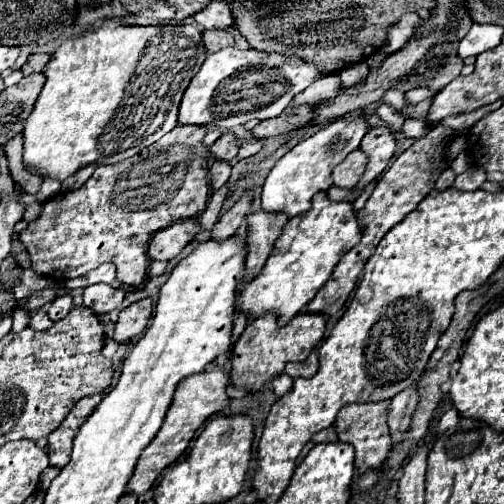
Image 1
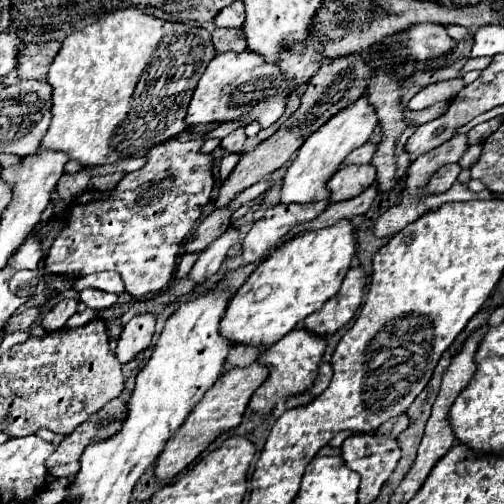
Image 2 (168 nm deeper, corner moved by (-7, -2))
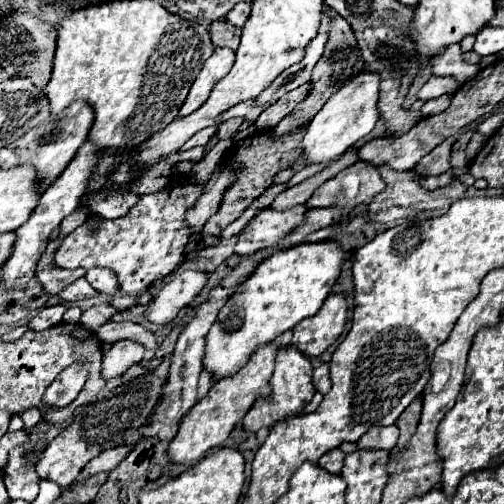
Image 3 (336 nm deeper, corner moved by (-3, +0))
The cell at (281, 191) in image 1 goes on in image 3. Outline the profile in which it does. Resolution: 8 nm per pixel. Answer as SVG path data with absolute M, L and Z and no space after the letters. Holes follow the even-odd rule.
M362 72L350 84L340 88L322 106L322 110L308 124L308 130L302 140L302 150L304 150L302 156L306 158L306 166L332 162L338 156L342 156L350 146L354 146L358 140L362 140L366 134L370 134L370 130L378 120L378 110L376 110L378 90L380 90L378 84L380 84L380 78L376 74Z

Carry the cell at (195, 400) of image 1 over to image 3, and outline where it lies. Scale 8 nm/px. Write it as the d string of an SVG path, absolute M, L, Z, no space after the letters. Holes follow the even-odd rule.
M266 344L260 346L248 360L244 368L240 368L236 374L228 378L220 378L214 382L210 392L194 404L194 408L182 418L178 434L168 446L168 456L174 464L196 464L200 458L204 458L208 452L212 452L216 446L220 446L238 420L250 410L256 396L268 396L270 394L270 378L274 372L274 356L278 346Z

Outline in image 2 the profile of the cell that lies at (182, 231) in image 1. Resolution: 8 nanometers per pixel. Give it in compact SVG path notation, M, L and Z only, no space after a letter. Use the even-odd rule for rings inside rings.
M216 208L206 220L202 220L194 238L186 242L186 250L188 252L200 252L212 240L216 240L220 234L224 234L230 226L230 214L232 214L232 210L228 210L228 208Z

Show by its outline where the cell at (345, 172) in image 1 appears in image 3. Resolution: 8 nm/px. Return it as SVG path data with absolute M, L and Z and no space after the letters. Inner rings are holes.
M356 162L344 168L334 178L326 180L306 202L306 208L318 208L318 206L354 208L358 204L368 202L382 190L384 190L384 180L380 180L376 166L368 162Z

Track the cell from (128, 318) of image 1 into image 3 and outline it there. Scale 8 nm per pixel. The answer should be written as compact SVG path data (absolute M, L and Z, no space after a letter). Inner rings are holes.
M118 340L106 352L102 376L106 380L122 376L132 364L140 362L142 356L144 356L144 346L142 344L138 344L134 340Z

